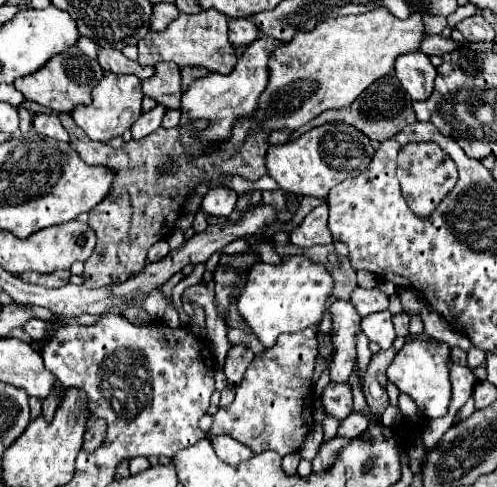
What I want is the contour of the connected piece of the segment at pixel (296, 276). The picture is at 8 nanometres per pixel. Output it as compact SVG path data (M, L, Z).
M286 255L276 265L258 261L248 273L246 289L238 299L238 311L264 347L272 347L280 333L296 333L320 323L332 289L334 279L330 271L304 255Z

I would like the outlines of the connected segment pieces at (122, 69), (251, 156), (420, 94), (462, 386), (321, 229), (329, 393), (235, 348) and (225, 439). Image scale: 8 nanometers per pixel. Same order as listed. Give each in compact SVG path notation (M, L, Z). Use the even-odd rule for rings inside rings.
M100 49L98 51L98 63L106 73L118 73L118 75L136 75L138 79L152 77L152 67L142 67L138 61L130 61L116 49Z
M58 113L58 117L70 135L72 147L86 163L104 165L116 171L116 179L108 197L104 197L104 201L100 201L88 213L88 225L96 231L98 237L96 249L84 263L82 273L84 287L88 289L116 281L120 283L138 275L146 267L148 249L170 233L184 209L186 197L200 185L208 185L212 189L230 189L232 177L236 175L246 181L258 181L262 175L266 175L264 157L270 131L252 117L236 119L232 125L232 135L216 145L204 145L198 139L198 133L210 127L210 121L198 119L172 129L160 127L156 133L144 139L130 139L120 149L88 139L86 133L76 127L70 115Z
M422 51L396 57L396 77L414 101L424 101L434 89L436 69Z
M448 359L450 381L452 381L452 403L450 403L450 417L468 401L472 395L472 387L476 383L474 373L468 367L458 367L452 359Z
M322 203L316 209L312 209L304 221L290 233L290 241L302 249L312 245L330 245L332 235L328 231L328 205Z
M328 383L322 393L322 405L326 413L336 419L344 419L352 411L352 391L348 383Z
M232 345L224 363L224 375L228 379L228 387L238 387L248 365L252 363L254 353L246 345Z
M212 435L212 437L210 437L210 443L214 445L216 455L218 455L224 463L230 463L230 465L248 461L248 459L254 455L248 445L236 441L236 439L228 437L228 435Z

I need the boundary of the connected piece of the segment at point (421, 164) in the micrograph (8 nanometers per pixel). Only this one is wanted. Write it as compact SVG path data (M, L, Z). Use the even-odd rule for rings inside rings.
M412 143L398 153L398 179L400 179L402 195L412 207L412 211L416 211L416 215L420 217L428 217L432 209L436 209L440 197L446 197L452 185L456 185L456 177L458 173L454 161L448 155L444 155L444 151L438 145Z

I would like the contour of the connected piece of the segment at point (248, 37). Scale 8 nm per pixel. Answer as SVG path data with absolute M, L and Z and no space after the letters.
M230 19L228 33L232 45L250 45L258 37L258 29L250 19Z

